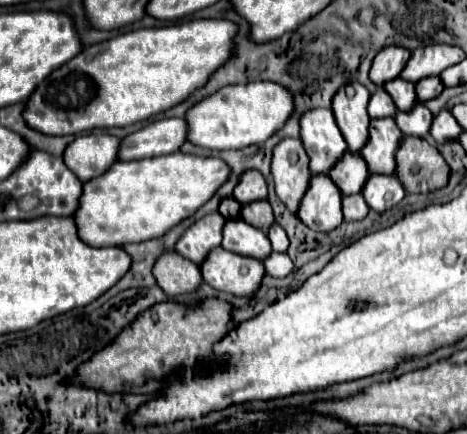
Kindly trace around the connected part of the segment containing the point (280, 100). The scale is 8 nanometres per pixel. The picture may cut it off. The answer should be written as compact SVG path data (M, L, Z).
M275 82L225 86L213 96L207 96L199 104L195 104L187 112L185 116L189 124L187 140L211 150L229 150L251 144L263 144L271 134L283 128L283 122L291 118L291 110L295 110L295 102L291 102L291 94L287 94L283 86L275 86Z

